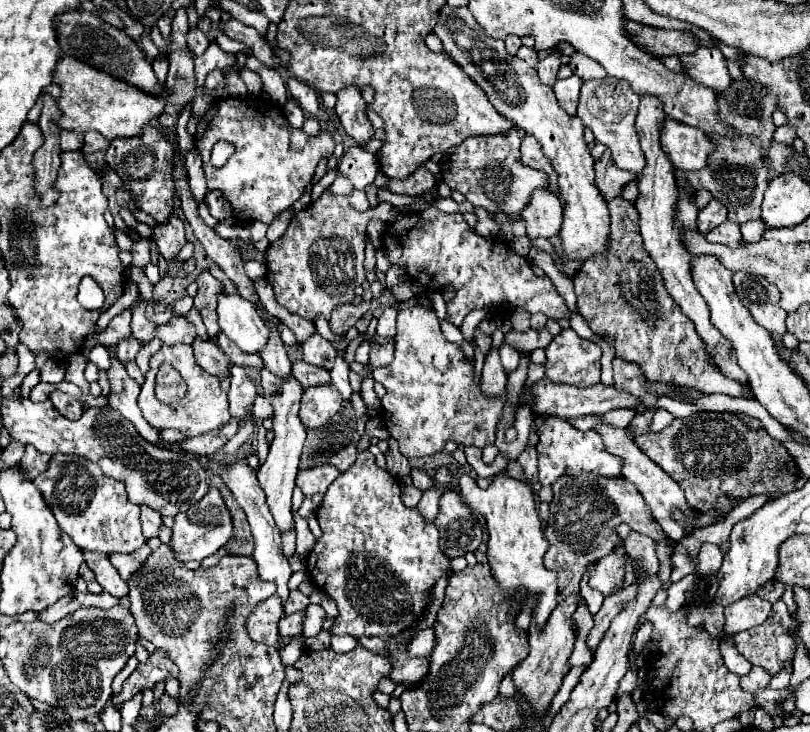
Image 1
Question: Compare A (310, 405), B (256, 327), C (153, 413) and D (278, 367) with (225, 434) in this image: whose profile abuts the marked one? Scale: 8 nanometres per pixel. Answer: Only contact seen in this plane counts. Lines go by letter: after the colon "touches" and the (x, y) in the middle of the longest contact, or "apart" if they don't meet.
A: apart
B: apart
C: touches (210, 431)
D: apart

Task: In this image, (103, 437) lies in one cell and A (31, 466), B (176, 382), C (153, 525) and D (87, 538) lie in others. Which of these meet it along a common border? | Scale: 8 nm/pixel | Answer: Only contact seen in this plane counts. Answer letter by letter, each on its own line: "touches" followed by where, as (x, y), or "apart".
A: touches (38, 449)
B: apart
C: touches (153, 509)
D: touches (102, 472)

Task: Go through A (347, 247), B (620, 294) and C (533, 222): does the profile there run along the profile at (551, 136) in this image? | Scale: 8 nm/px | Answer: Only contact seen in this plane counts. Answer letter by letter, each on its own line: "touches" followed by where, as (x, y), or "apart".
A: apart
B: touches (609, 236)
C: touches (562, 214)

